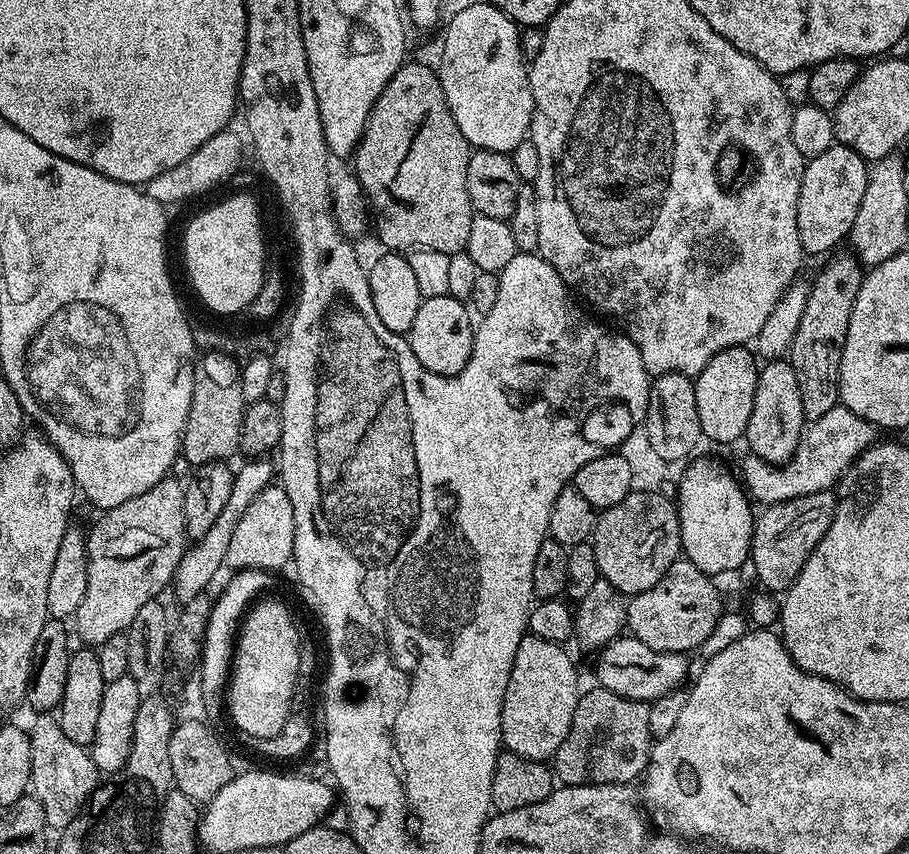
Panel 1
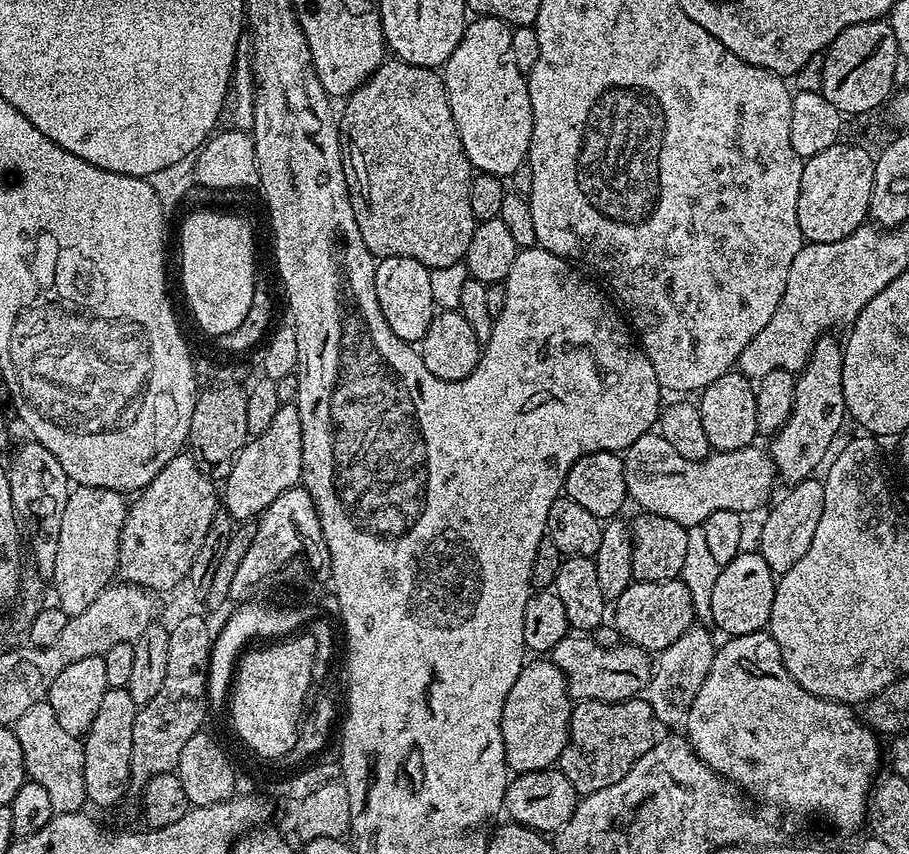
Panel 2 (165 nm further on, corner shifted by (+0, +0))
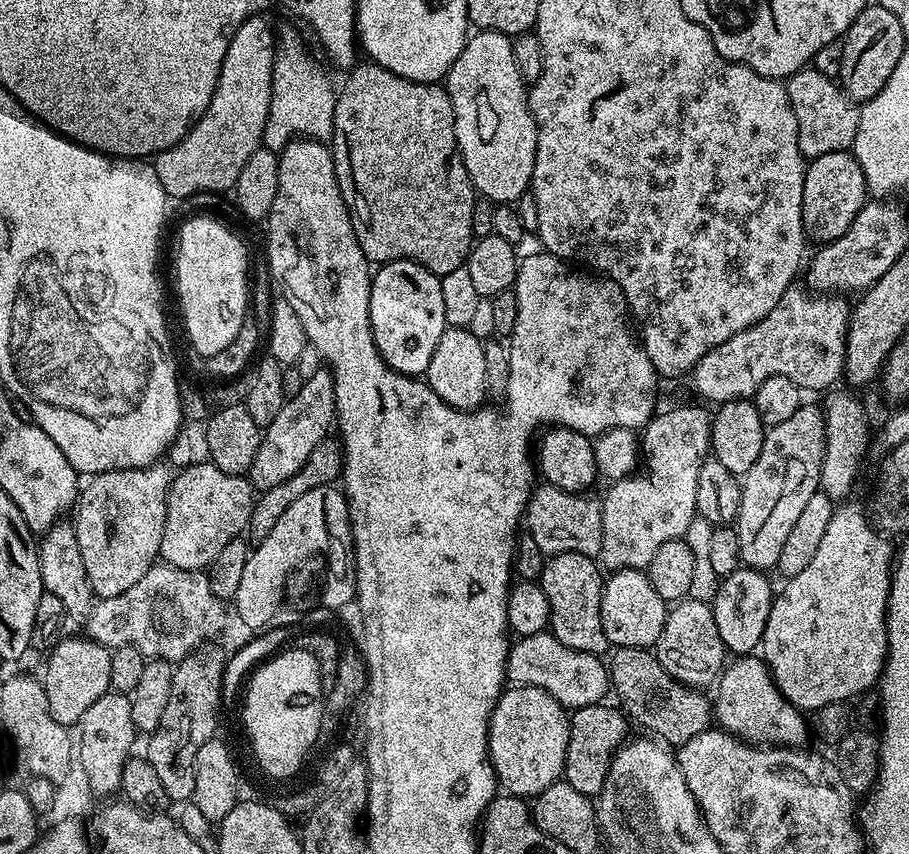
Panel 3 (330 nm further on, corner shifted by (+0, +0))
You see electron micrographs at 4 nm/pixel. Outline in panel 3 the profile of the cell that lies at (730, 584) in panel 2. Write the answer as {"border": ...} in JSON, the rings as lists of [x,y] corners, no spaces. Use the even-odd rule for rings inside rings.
{"border":[[[743,566],[735,568],[729,575],[719,581],[720,589],[716,592],[716,597],[710,600],[712,613],[714,614],[714,623],[718,625],[718,638],[722,638],[725,649],[732,654],[752,654],[761,647],[766,622],[770,618],[772,601],[774,599],[774,587],[767,580],[763,571],[754,568],[745,568]]]}

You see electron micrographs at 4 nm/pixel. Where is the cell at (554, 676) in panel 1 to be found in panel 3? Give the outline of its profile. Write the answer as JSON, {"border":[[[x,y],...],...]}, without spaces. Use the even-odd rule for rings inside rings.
{"border":[[[512,686],[501,692],[488,719],[488,756],[505,793],[534,798],[563,777],[569,713],[540,688]]]}

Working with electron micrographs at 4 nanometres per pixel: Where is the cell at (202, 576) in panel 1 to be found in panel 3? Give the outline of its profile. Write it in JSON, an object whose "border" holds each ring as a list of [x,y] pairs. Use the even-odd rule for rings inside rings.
{"border":[[[308,372],[302,390],[296,396],[289,396],[284,401],[282,410],[274,417],[274,422],[263,429],[258,446],[258,454],[254,454],[254,462],[246,473],[252,482],[253,489],[265,490],[284,482],[291,475],[302,469],[303,463],[311,452],[326,440],[336,414],[336,399],[334,398],[334,382],[332,373]]]}

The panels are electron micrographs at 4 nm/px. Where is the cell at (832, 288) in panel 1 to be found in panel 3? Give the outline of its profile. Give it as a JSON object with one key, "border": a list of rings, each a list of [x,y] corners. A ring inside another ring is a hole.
{"border":[[[804,402],[798,410],[794,410],[794,415],[786,418],[786,422],[773,424],[765,431],[762,454],[758,454],[754,466],[750,466],[750,470],[742,477],[740,505],[734,521],[740,543],[740,563],[743,567],[757,570],[775,569],[790,530],[794,530],[806,502],[810,502],[810,498],[814,498],[818,491],[824,459],[824,415],[819,407],[816,409],[814,405]]]}

